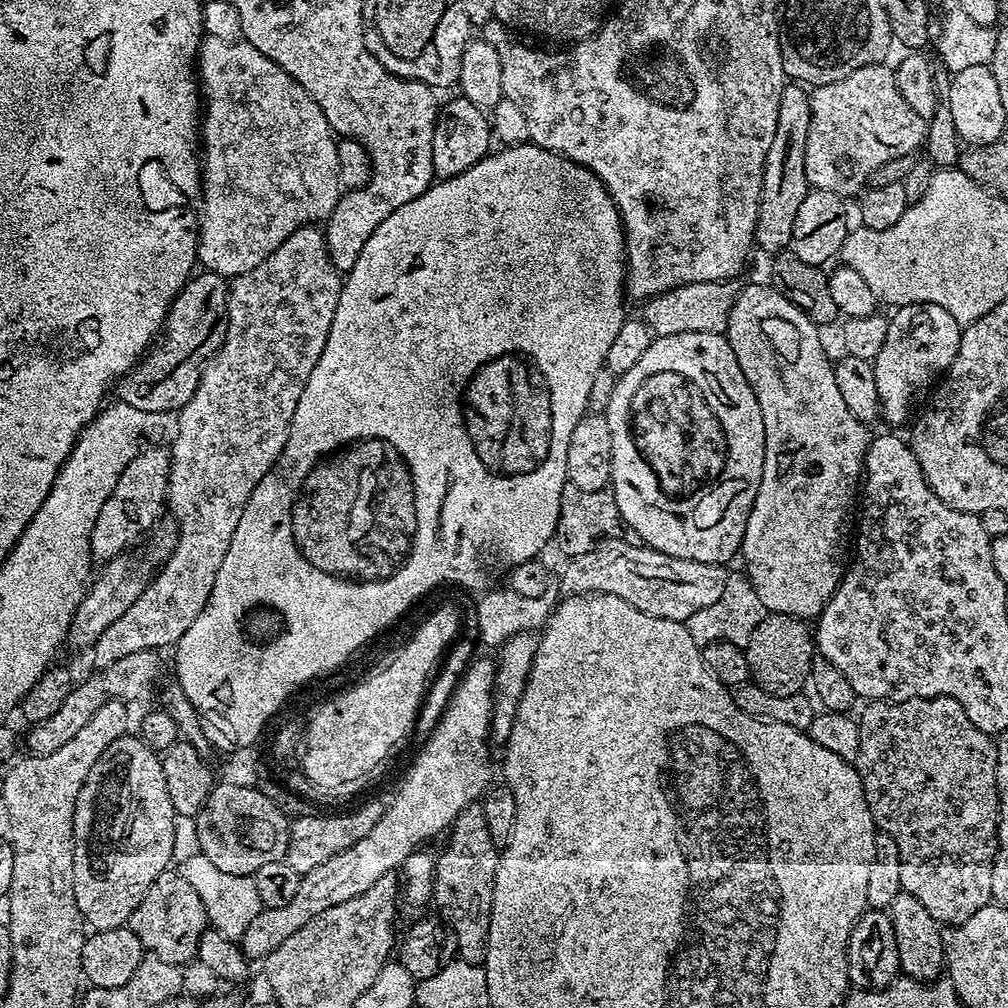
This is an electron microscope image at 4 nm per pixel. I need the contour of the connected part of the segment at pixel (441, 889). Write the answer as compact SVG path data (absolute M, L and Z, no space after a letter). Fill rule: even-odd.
M479 803L466 806L456 815L451 828L447 829L447 836L444 849L436 856L431 903L436 904L440 911L439 919L446 925L451 939L452 936L456 939L455 955L471 964L483 965L494 898L494 878L500 861L498 844L486 830L486 820Z

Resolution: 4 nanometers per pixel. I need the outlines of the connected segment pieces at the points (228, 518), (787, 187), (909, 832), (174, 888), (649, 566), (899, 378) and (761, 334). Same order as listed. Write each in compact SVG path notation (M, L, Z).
M305 226L294 230L266 262L258 262L254 270L250 270L241 276L231 277L228 286L228 332L224 335L220 349L212 355L211 360L205 364L202 370L202 378L198 382L198 390L194 390L194 396L186 406L182 406L176 420L176 437L170 445L171 460L169 462L168 490L166 499L167 511L177 520L176 545L170 558L159 569L157 575L150 580L146 590L134 602L134 606L129 606L126 614L106 626L102 630L102 638L92 645L90 655L96 663L97 669L110 666L110 662L118 662L118 658L126 658L126 654L138 654L142 650L165 650L171 649L190 630L190 622L202 614L206 602L210 598L210 590L214 590L214 578L218 578L218 569L222 566L222 558L226 558L226 550L230 550L230 538L234 538L234 529L238 527L238 518L242 518L242 510L254 494L254 486L264 475L269 472L280 460L282 450L286 446L286 438L290 438L290 422L294 418L294 410L298 410L298 398L302 398L302 386L306 386L306 378L310 378L310 370L318 366L318 358L322 358L322 350L326 350L326 338L330 334L330 322L334 322L334 310L338 310L338 298L340 297L340 285L342 283L341 273L337 272L336 267L330 262L328 247L324 241L324 233L319 227Z
M788 82L778 98L778 126L774 126L774 138L770 141L770 150L766 150L754 237L755 247L767 254L785 251L791 245L794 217L798 214L798 206L802 206L802 198L806 198L810 190L804 146L810 124L809 95L809 89L804 84Z
M919 696L918 698L910 698L909 700L874 700L865 703L863 706L865 708L861 710L860 716L858 715L860 741L858 742L858 758L854 762L856 773L860 776L862 790L866 798L866 806L870 806L870 814L874 818L877 829L890 834L890 838L894 838L894 843L898 845L898 858L902 862L901 889L909 892L914 898L918 898L918 902L922 902L922 906L926 906L929 914L934 914L934 918L941 926L959 926L966 922L972 914L986 907L992 900L992 875L994 874L994 858L996 857L996 827L1000 821L1000 799L998 798L998 786L996 785L996 740L989 733L978 730L978 726L974 726L974 722L970 722L966 710L962 710L962 706L954 698L950 698L949 696Z
M169 870L154 878L154 886L146 890L146 898L138 902L138 910L130 914L126 926L134 934L138 934L138 942L142 942L144 949L151 955L183 966L196 959L198 942L209 923L202 898L198 898L194 886L190 886L190 882L186 882L179 871Z
M604 540L594 546L594 550L586 550L586 554L578 554L567 561L564 573L560 576L561 593L577 592L613 592L618 598L630 602L638 610L650 614L654 618L670 618L687 622L698 610L706 610L722 594L722 586L726 586L729 573L723 564L707 564L706 562L690 562L682 558L670 558L670 554L662 554L658 550L639 542L627 540Z
M906 304L893 312L896 313L891 313L882 350L872 361L874 386L878 388L882 420L907 425L917 407L916 395L923 388L931 389L954 362L962 326L942 306L933 304Z
M745 283L741 287L730 310L726 333L734 358L738 358L738 366L742 366L746 382L750 382L754 398L758 398L766 430L762 482L746 522L742 560L744 556L748 563L748 580L768 612L816 618L836 593L840 578L846 571L844 523L848 520L848 507L851 504L853 507L862 480L866 428L858 418L854 418L854 414L850 414L842 394L838 394L836 369L833 361L828 361L828 352L820 341L821 329L810 322L794 302L764 284Z

